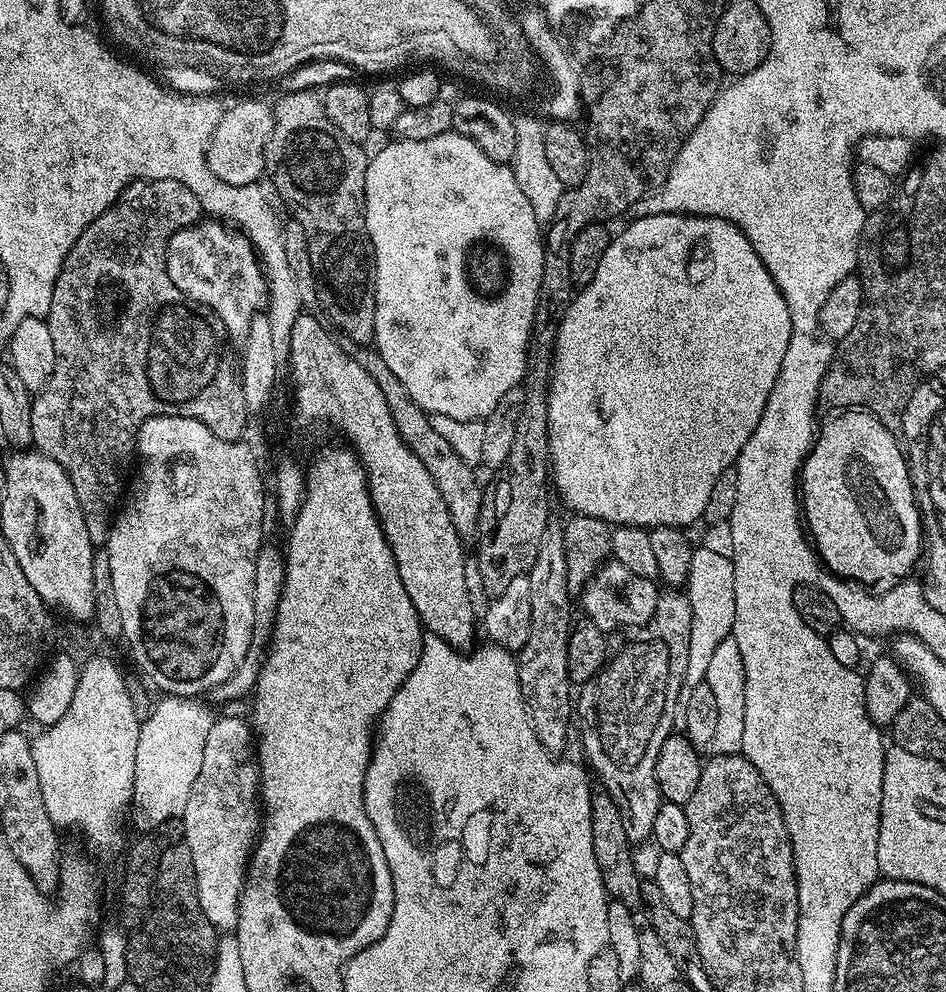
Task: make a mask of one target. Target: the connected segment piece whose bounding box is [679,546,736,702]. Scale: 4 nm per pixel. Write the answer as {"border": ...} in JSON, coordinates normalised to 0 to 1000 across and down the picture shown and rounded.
{"border":[[[742,550],[732,555],[725,600],[730,611],[729,652],[719,706],[725,707],[734,693],[745,686],[747,672],[756,652],[765,646],[773,635],[777,618],[776,571],[773,563],[759,559]]]}

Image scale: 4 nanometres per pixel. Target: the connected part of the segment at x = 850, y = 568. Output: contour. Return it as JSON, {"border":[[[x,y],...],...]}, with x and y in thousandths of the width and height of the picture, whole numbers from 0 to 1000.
{"border":[[[907,417],[901,423],[897,419],[890,419],[888,425],[882,425],[875,431],[865,431],[865,439],[854,454],[854,463],[850,465],[844,492],[851,501],[863,500],[863,504],[849,505],[848,524],[871,572],[884,581],[923,591],[933,585],[959,582],[956,580],[967,571],[968,564],[971,560],[974,564],[973,509],[968,506],[964,487],[956,480],[951,460],[951,456],[947,456],[947,448],[943,448],[943,440],[930,431],[930,424],[924,420]]]}

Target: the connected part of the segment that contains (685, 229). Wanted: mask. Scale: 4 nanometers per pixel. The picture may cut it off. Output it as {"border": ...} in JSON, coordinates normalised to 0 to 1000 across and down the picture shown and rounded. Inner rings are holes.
{"border":[[[697,214],[690,218],[672,218],[669,223],[669,226],[662,227],[652,238],[650,235],[644,241],[641,256],[636,256],[636,264],[632,264],[632,272],[628,272],[628,280],[606,297],[605,303],[596,314],[595,321],[592,322],[588,348],[584,354],[584,380],[579,390],[579,462],[581,465],[581,480],[586,485],[587,495],[588,492],[592,495],[597,510],[605,512],[600,514],[606,517],[640,524],[644,530],[661,528],[662,530],[674,530],[686,534],[708,530],[709,532],[723,534],[728,531],[726,528],[734,527],[736,523],[739,525],[743,521],[746,506],[755,495],[755,486],[759,486],[759,482],[763,477],[771,475],[777,469],[778,464],[782,461],[784,450],[789,450],[793,438],[797,438],[797,433],[801,429],[801,421],[805,421],[805,413],[810,413],[810,401],[814,401],[814,397],[818,393],[822,373],[827,373],[827,361],[831,361],[831,349],[835,349],[835,337],[837,336],[835,313],[831,308],[831,300],[827,300],[818,280],[814,280],[810,268],[805,268],[805,260],[801,260],[801,256],[797,256],[797,248],[791,243],[789,236],[784,236],[784,232],[780,232],[780,228],[776,228],[771,222],[755,220],[754,218],[728,218],[722,214]]]}

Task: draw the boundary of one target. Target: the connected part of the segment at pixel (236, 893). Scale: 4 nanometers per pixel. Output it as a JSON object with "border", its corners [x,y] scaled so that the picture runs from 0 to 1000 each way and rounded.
{"border":[[[229,721],[214,756],[214,776],[201,792],[193,821],[193,850],[201,853],[207,878],[207,896],[214,921],[234,941],[241,942],[252,929],[252,911],[262,869],[277,830],[275,771],[271,769],[268,739],[263,727]]]}

